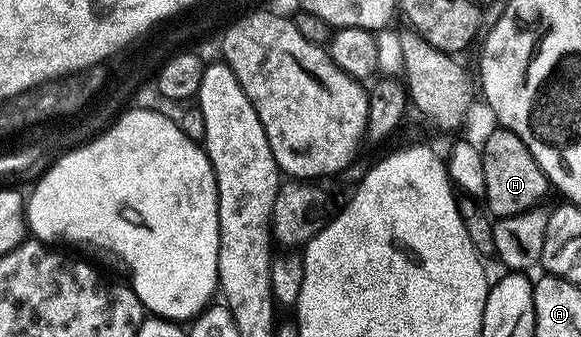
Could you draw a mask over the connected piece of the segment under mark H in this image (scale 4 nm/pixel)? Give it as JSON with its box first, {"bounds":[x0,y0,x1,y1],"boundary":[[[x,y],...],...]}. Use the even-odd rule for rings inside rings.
{"bounds":[481,128,548,219],"boundary":[[[494,128],[486,138],[486,143],[481,143],[482,159],[484,160],[484,203],[494,213],[495,219],[511,218],[525,210],[535,209],[538,202],[548,191],[548,183],[540,164],[528,152],[528,144],[520,140],[510,130]]]}

